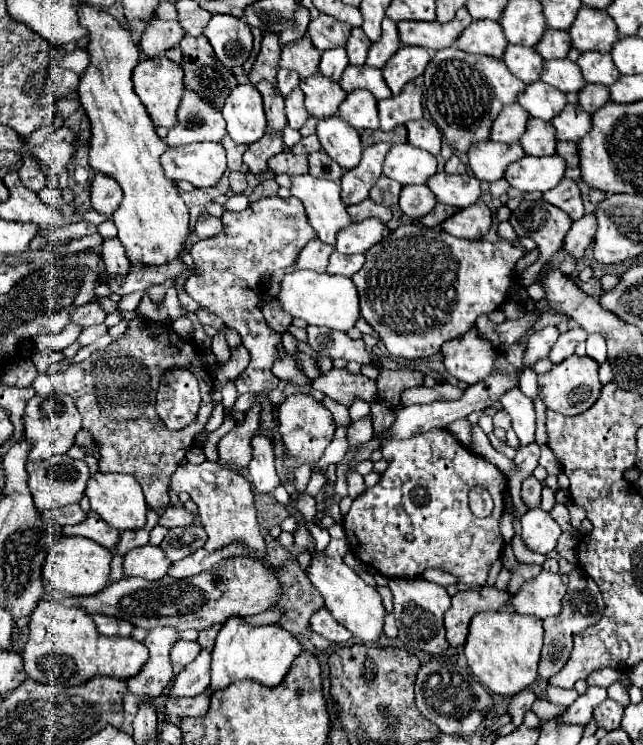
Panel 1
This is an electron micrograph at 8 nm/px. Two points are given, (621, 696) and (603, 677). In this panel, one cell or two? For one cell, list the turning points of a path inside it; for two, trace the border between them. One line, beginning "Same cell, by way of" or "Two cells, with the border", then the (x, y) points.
Two cells, with the border (607, 688), (611, 684), (620, 682), (621, 684), (624, 684), (627, 687), (627, 690), (629, 690)

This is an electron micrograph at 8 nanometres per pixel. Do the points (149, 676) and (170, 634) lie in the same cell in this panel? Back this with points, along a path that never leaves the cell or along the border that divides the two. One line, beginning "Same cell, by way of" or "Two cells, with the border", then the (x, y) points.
Same cell, by way of (154, 658)

